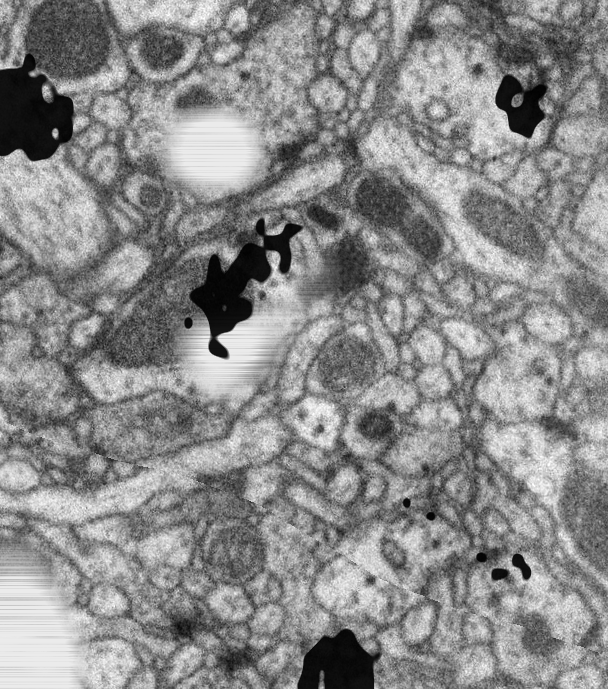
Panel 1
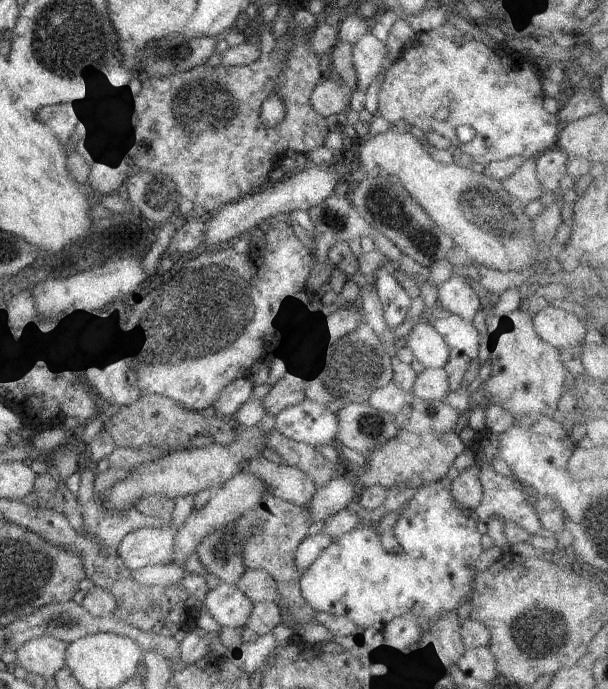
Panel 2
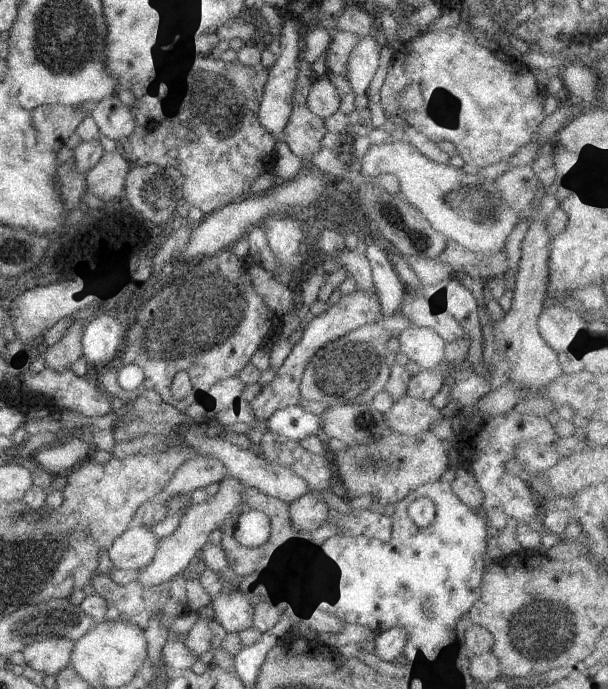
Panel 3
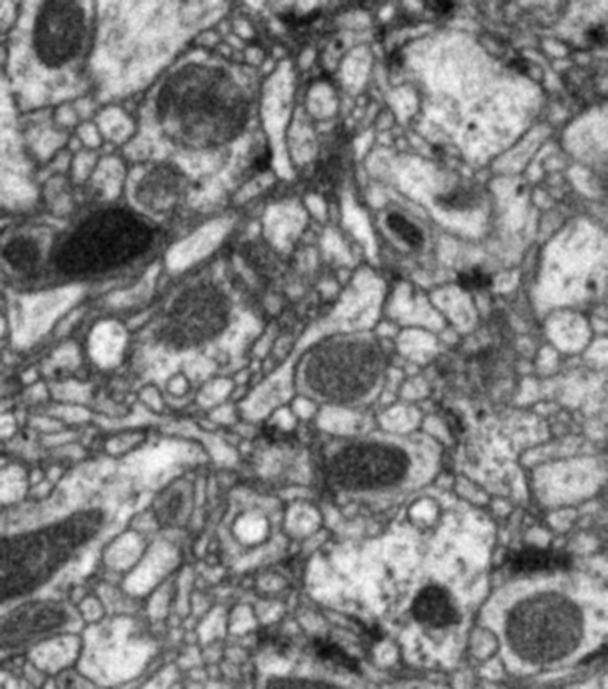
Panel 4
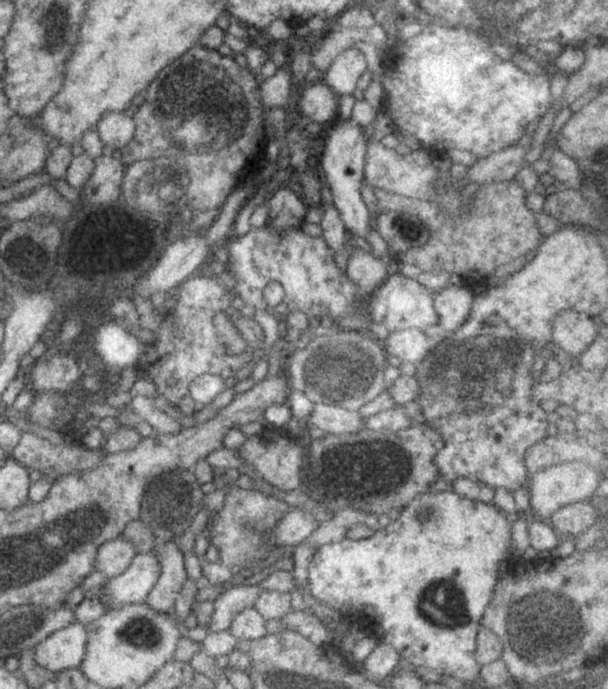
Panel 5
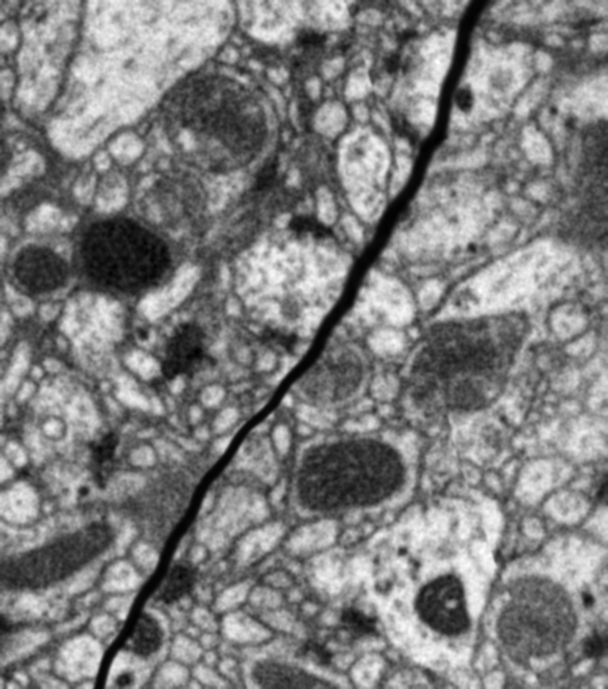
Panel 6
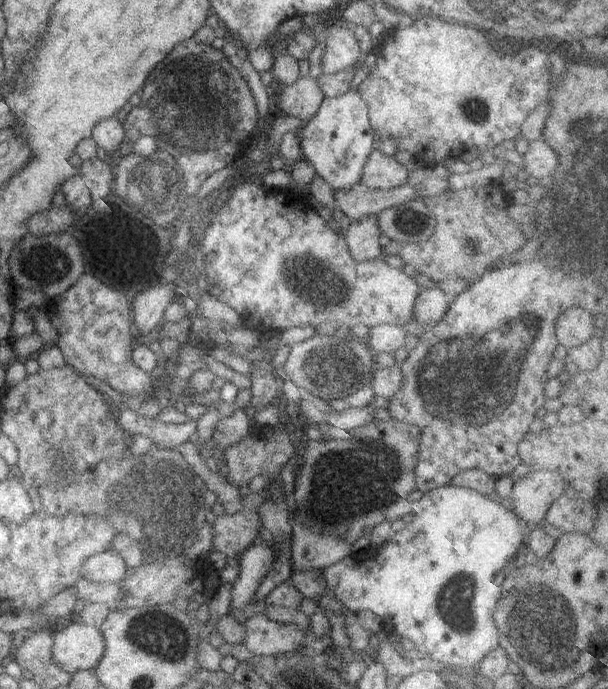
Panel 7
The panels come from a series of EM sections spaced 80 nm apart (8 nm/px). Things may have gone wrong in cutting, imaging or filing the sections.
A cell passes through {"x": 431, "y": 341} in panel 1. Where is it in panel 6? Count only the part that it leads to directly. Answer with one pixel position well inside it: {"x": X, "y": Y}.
{"x": 383, "y": 343}

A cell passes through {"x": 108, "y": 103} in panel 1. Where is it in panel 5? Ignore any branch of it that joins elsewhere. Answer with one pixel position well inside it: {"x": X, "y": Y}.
{"x": 115, "y": 130}

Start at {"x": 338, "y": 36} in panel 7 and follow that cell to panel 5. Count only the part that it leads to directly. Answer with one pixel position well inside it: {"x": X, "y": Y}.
{"x": 343, "y": 78}

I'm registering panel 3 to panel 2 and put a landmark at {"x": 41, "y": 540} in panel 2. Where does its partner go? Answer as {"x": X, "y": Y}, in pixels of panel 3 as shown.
{"x": 41, "y": 540}

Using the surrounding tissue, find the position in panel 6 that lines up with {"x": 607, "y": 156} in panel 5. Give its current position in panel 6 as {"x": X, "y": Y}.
{"x": 593, "y": 142}

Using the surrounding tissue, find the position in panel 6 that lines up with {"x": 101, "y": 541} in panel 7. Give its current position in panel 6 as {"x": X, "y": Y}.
{"x": 110, "y": 550}

